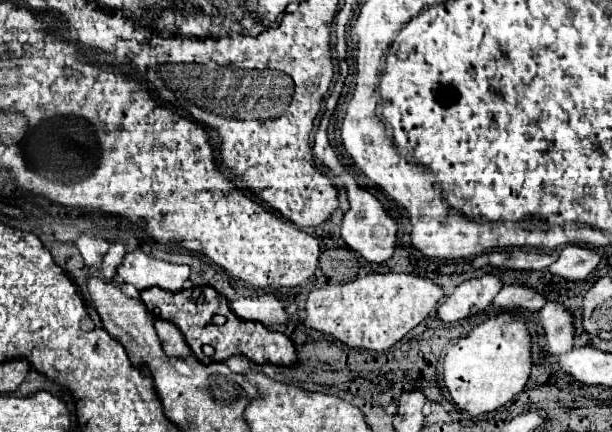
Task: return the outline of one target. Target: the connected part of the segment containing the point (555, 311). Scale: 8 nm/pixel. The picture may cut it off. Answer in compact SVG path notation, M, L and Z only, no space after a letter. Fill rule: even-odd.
M547 302L545 308L539 312L547 348L551 354L559 356L573 348L573 336L575 336L575 316L569 308L565 308L559 302Z

